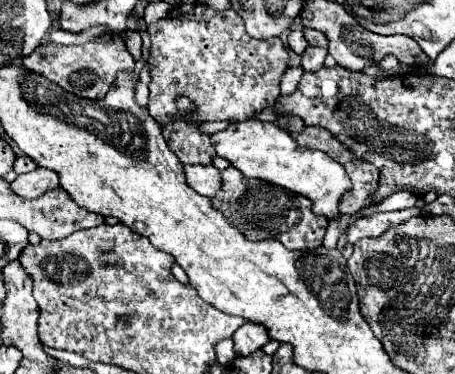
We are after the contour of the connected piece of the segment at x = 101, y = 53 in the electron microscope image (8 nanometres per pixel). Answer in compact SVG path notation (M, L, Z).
M106 34L108 38L94 38L82 46L60 46L52 42L44 42L32 52L32 56L24 56L22 64L26 70L40 72L48 80L62 86L66 92L72 92L82 98L100 100L112 88L116 74L122 70L134 70L136 60L126 50L126 42L122 34Z

